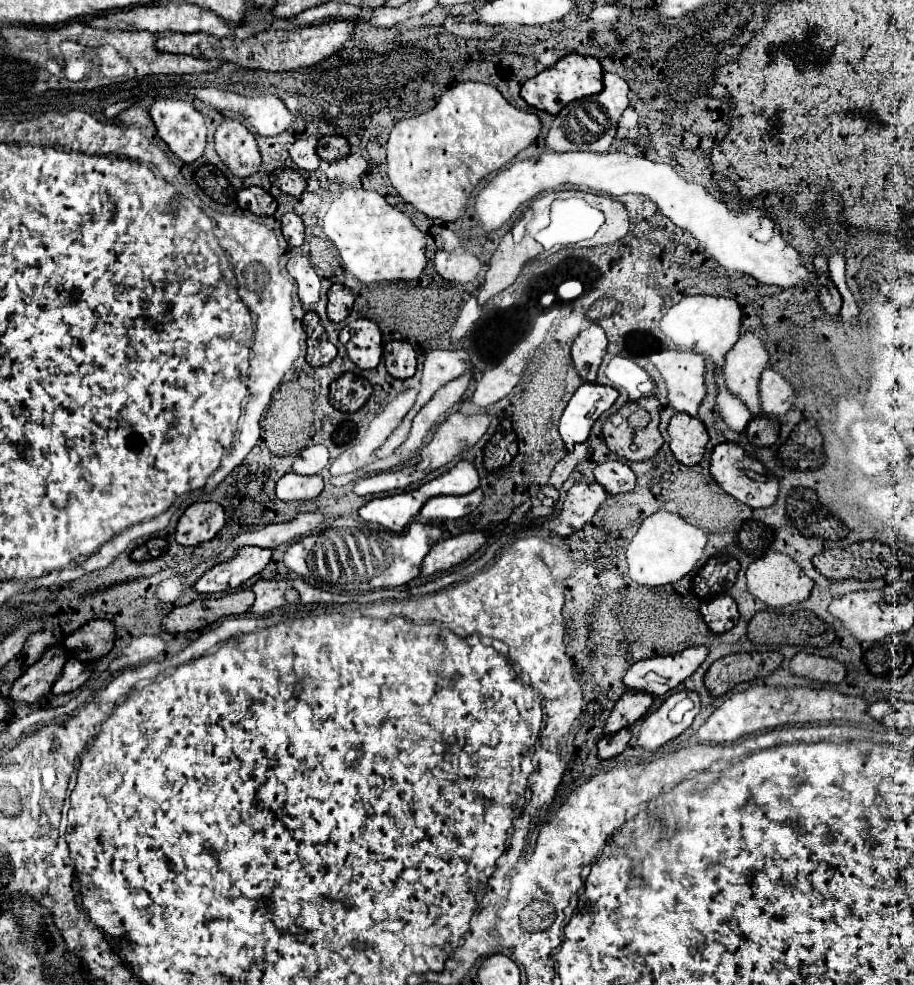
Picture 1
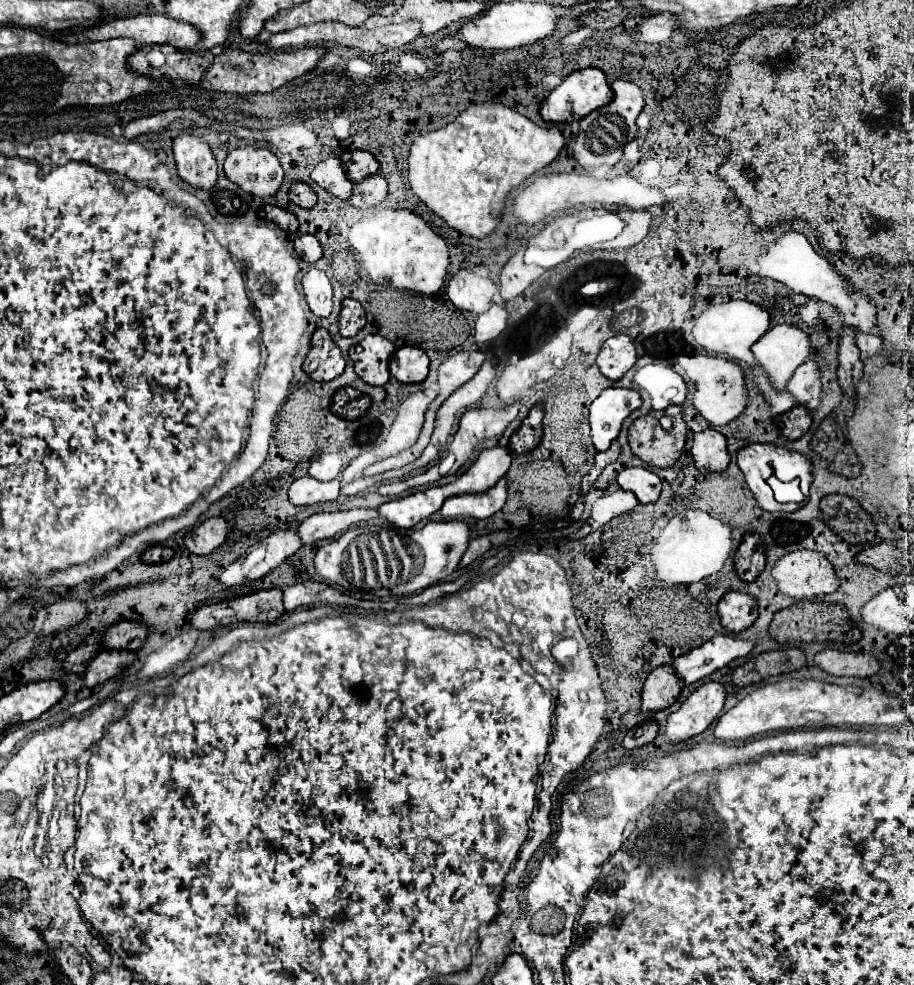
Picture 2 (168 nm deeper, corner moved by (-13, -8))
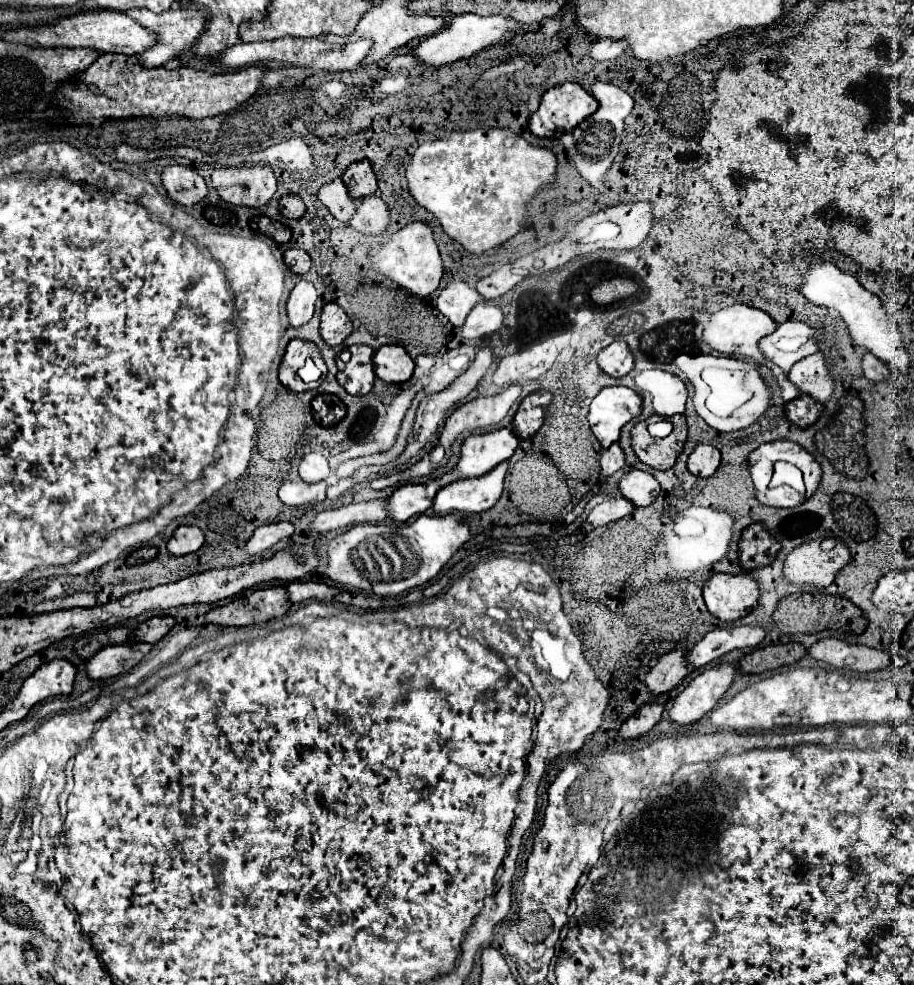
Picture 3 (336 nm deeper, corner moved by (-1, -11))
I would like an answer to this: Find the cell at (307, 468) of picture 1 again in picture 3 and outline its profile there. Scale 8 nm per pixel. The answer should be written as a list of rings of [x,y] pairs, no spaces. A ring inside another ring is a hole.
[[[310,452],[302,458],[300,462],[300,478],[304,482],[320,482],[324,480],[326,476],[330,474],[330,468],[328,468],[328,460],[318,454],[318,452]]]

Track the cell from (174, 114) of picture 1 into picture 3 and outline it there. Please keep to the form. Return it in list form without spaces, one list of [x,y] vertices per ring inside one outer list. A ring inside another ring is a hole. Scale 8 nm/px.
[[[182,164],[166,166],[162,172],[162,184],[168,196],[182,206],[192,206],[208,194],[204,178],[196,170]]]

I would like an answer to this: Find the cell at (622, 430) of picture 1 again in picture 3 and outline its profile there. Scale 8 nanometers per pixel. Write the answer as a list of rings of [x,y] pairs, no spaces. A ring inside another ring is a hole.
[[[672,416],[670,422],[674,424],[674,430],[670,436],[658,440],[652,438],[646,430],[648,422],[638,422],[632,428],[632,448],[640,462],[644,462],[650,468],[656,470],[668,470],[674,466],[678,454],[682,452],[682,444],[686,440],[686,420],[684,416]]]

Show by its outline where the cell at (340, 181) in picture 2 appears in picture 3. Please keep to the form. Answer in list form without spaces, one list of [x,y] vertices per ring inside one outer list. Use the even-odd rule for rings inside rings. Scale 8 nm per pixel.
[[[334,178],[332,182],[326,182],[320,190],[318,190],[318,198],[326,204],[326,208],[332,212],[334,218],[348,222],[354,208],[352,196],[348,196],[348,190],[344,188],[344,182],[340,178]]]

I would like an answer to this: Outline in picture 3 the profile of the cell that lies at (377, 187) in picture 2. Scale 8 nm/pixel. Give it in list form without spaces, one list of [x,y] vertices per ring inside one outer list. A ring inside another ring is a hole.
[[[364,196],[356,200],[356,212],[350,226],[364,234],[380,234],[388,226],[388,208],[380,196]]]

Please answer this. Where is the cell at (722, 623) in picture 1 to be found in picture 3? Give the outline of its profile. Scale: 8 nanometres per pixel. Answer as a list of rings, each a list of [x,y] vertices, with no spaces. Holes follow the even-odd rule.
[[[712,574],[704,586],[704,600],[712,616],[722,622],[734,622],[756,606],[758,588],[750,574]]]

